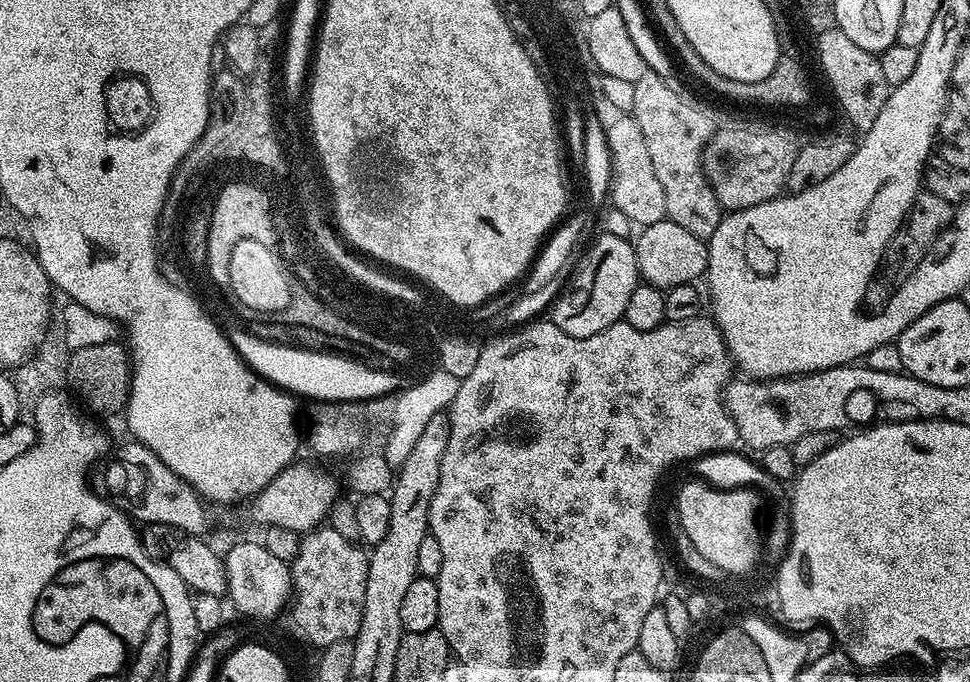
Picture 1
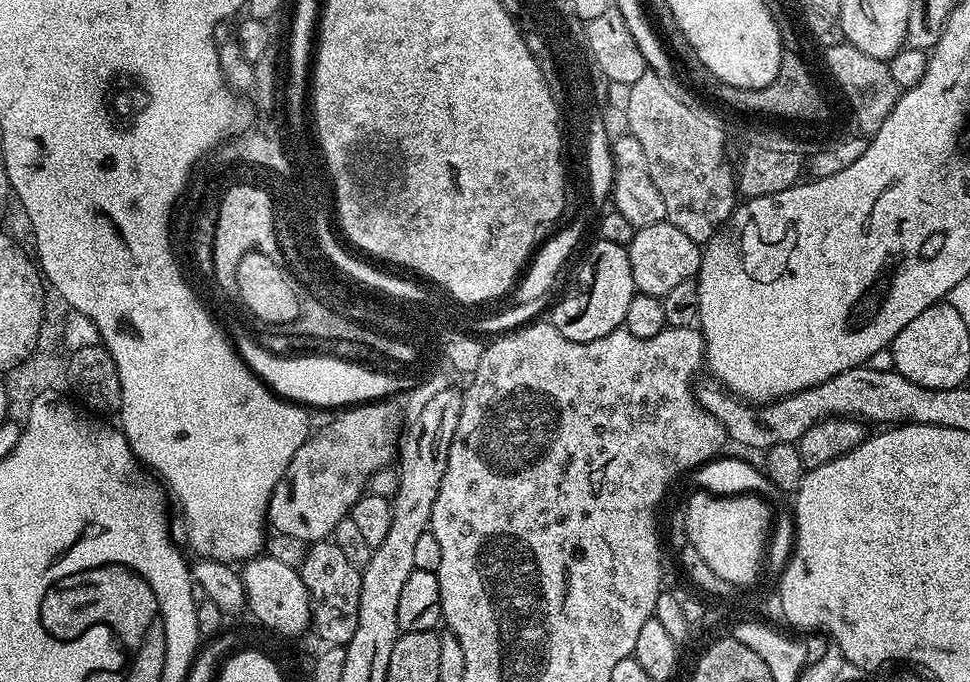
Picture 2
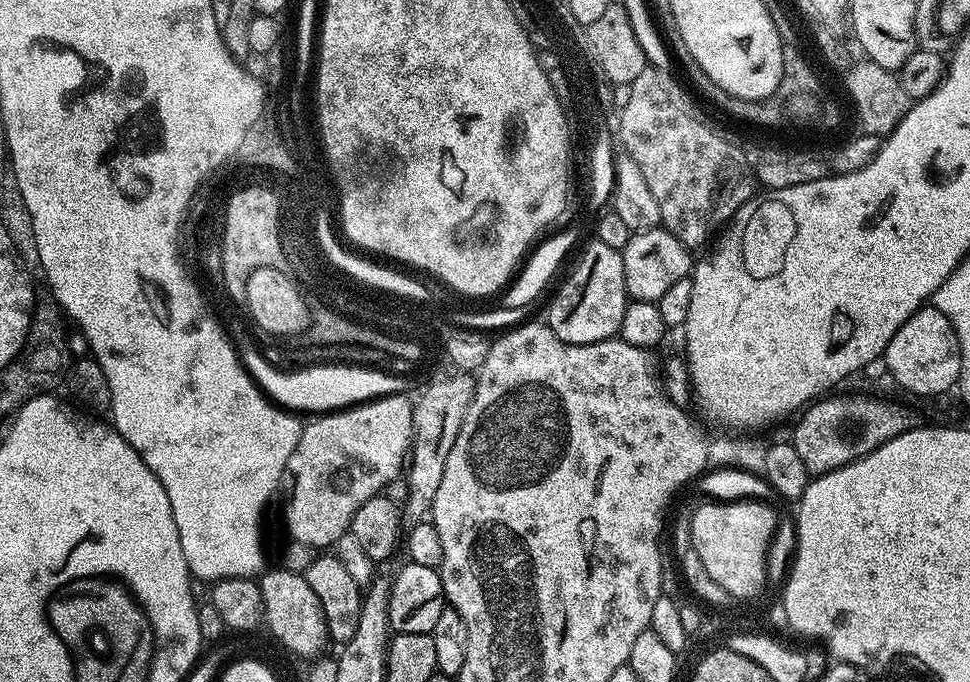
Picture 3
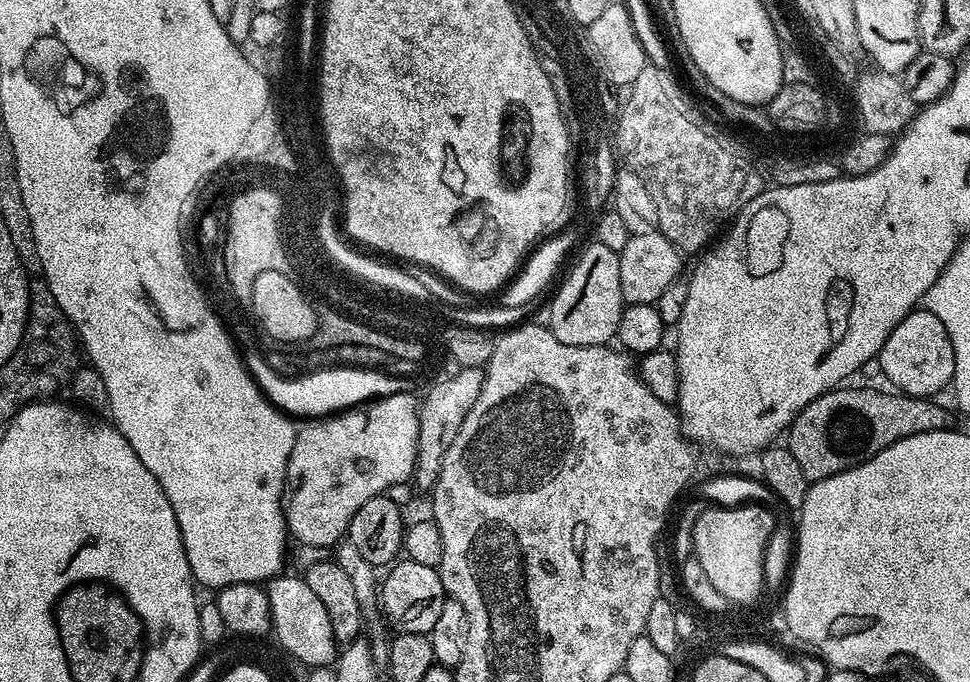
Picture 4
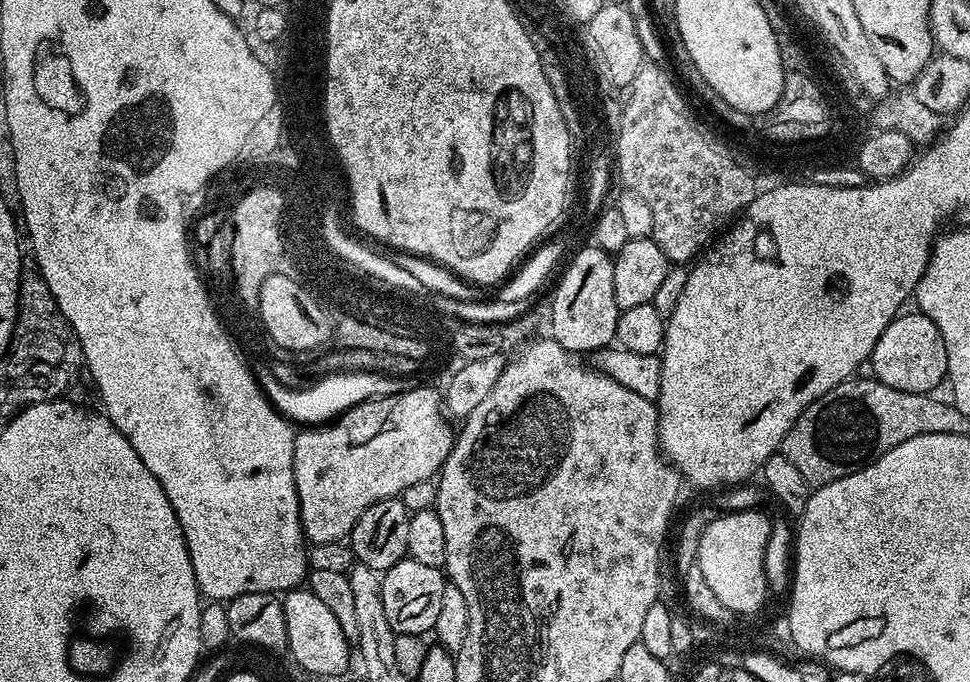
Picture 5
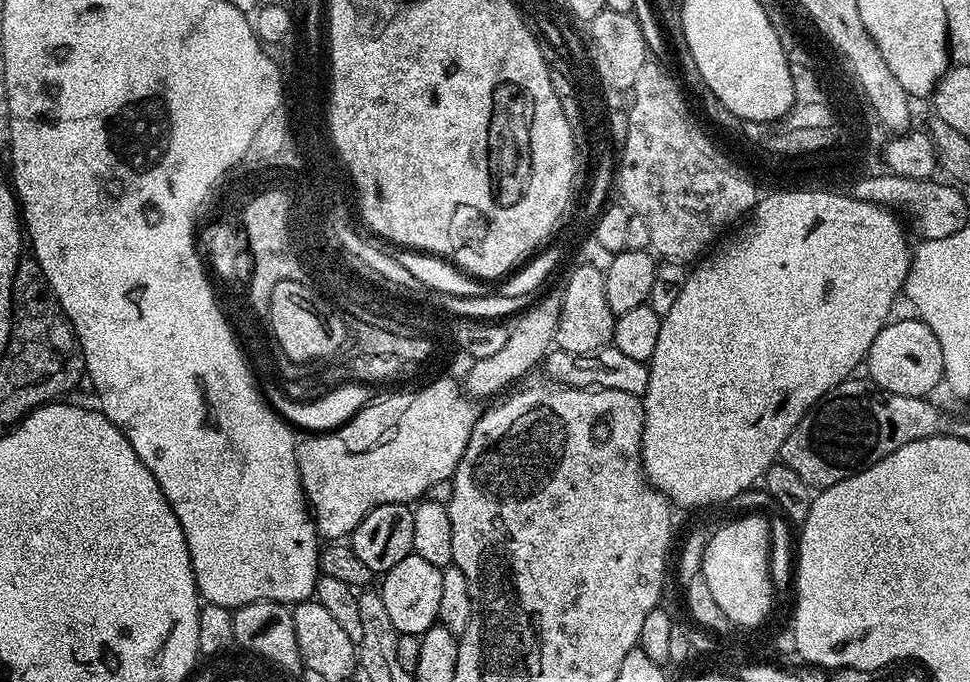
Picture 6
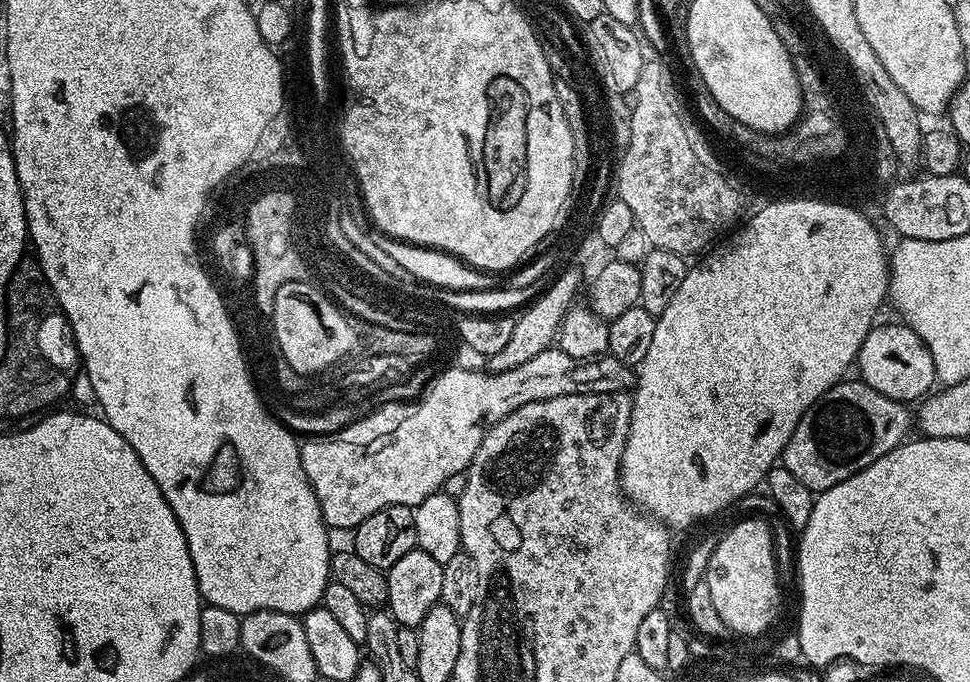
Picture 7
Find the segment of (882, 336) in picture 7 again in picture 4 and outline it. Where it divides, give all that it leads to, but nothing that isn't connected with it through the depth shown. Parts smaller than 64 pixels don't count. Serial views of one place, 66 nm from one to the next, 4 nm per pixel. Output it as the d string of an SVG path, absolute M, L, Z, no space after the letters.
M924 306L909 312L902 322L898 322L898 326L894 326L894 334L886 338L886 346L882 346L878 358L882 362L884 380L892 383L889 385L905 396L935 397L935 392L947 389L954 378L954 346L950 342L950 334L946 334L946 326L942 326L936 315Z

